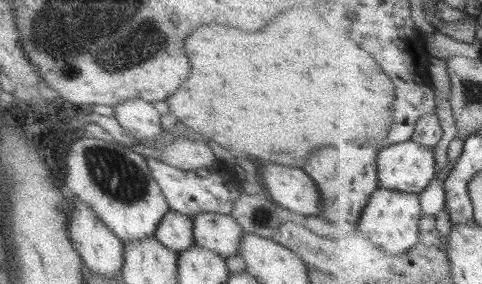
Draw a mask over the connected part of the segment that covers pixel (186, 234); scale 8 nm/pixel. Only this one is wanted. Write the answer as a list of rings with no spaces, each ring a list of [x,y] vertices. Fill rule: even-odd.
[[[167,211],[155,233],[154,238],[171,251],[179,252],[193,244],[191,218],[175,211]]]

